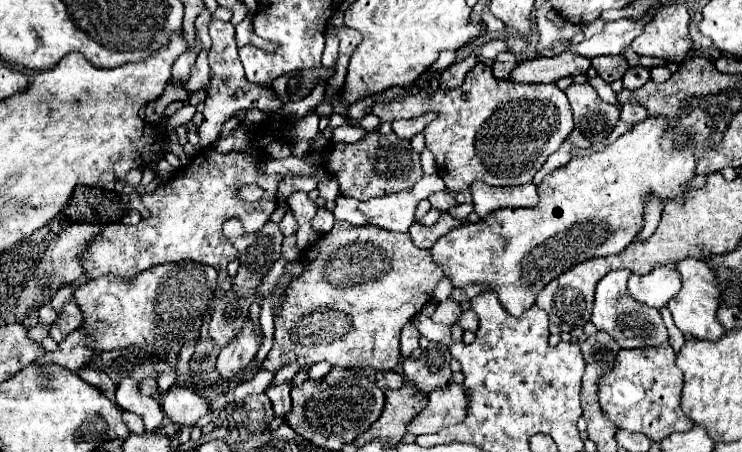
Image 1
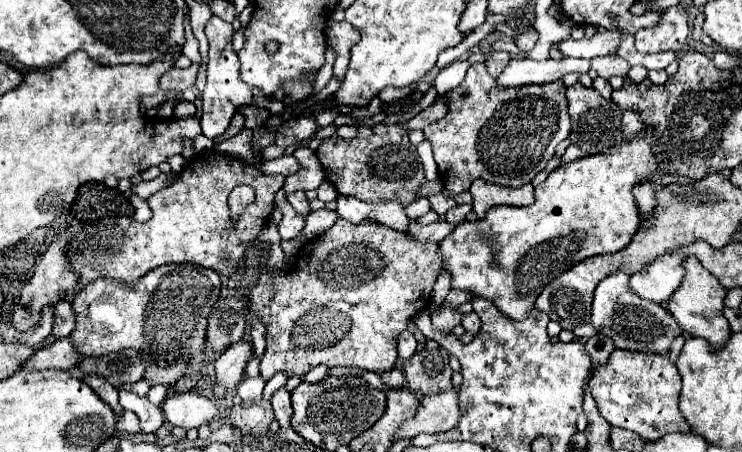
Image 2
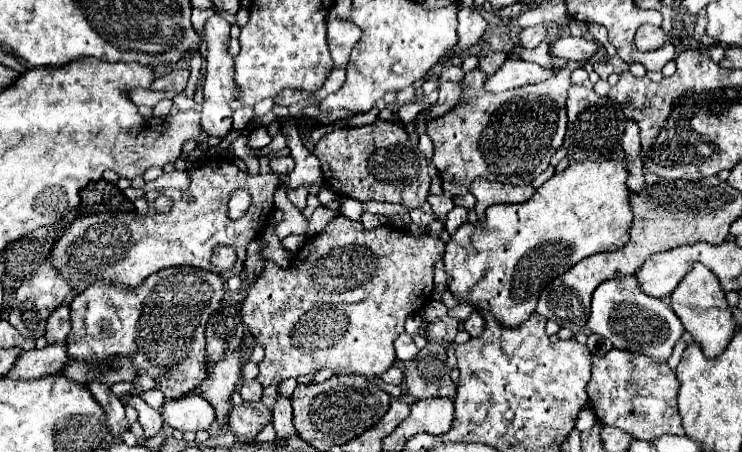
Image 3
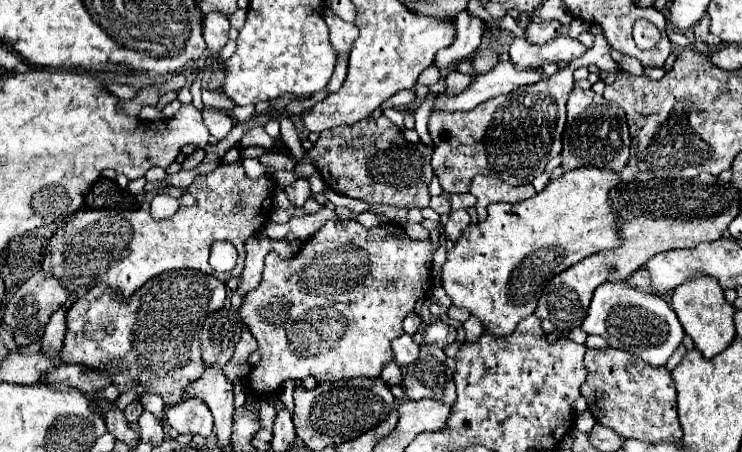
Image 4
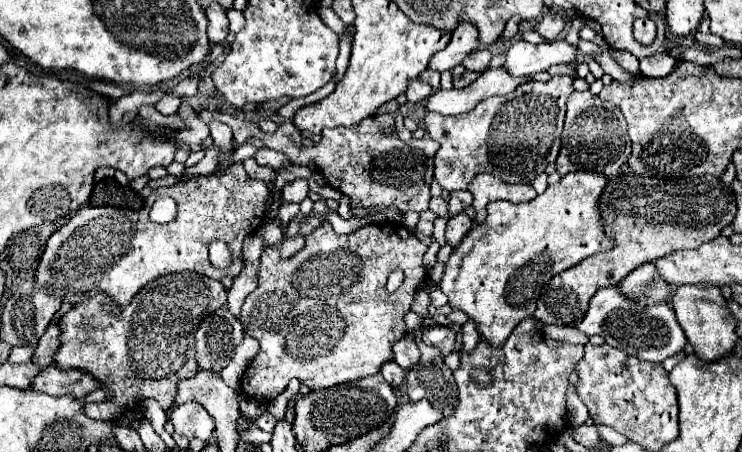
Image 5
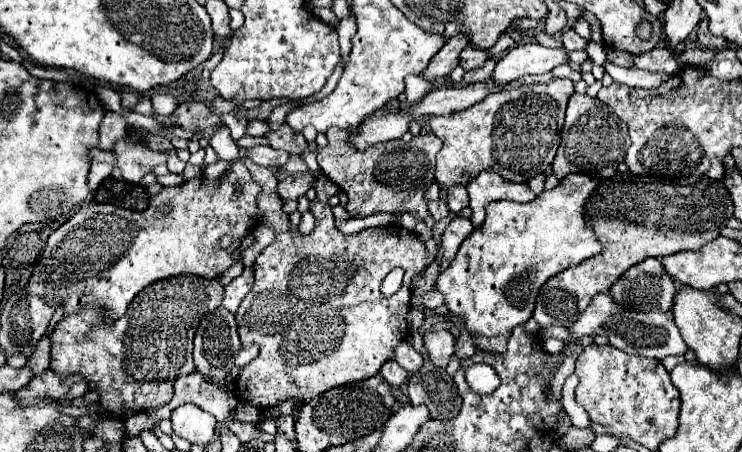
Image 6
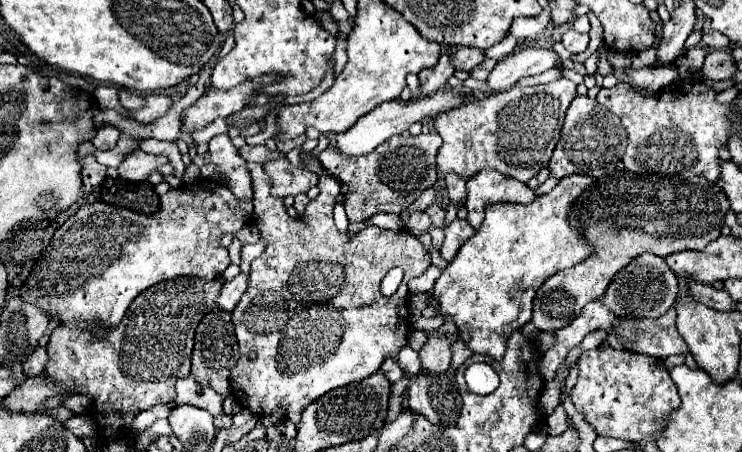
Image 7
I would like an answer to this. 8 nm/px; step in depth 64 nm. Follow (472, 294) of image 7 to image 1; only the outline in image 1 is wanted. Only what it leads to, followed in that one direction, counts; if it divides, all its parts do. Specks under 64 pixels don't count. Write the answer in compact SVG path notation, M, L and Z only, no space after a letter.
M646 118L632 130L622 134L614 144L606 146L602 152L584 158L572 158L568 164L556 168L538 186L538 206L498 210L498 222L490 224L480 220L476 224L462 224L450 230L432 246L432 258L444 274L452 280L456 288L468 284L490 286L498 294L502 308L512 316L522 316L536 300L536 294L554 278L570 270L572 266L596 258L620 254L642 230L642 196L656 194L662 200L678 198L688 188L688 180L694 178L696 158L690 142L676 142L670 132L666 132L664 118Z

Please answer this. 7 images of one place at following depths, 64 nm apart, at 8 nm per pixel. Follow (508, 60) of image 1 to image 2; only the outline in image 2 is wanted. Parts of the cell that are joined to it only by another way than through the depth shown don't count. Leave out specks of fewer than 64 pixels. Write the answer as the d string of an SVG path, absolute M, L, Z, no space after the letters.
M488 52L484 54L486 58L486 68L488 68L488 74L490 76L500 76L500 72L504 70L504 64L508 64L508 60L512 60L512 56L508 52Z

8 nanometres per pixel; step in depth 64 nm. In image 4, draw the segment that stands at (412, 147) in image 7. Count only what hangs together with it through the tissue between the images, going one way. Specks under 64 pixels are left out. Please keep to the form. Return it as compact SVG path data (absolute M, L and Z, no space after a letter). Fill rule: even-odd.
M386 116L364 118L354 126L338 126L320 132L318 142L306 150L314 160L326 186L338 194L368 204L390 204L400 208L426 208L430 202L428 184L434 176L430 158L434 148L422 142L410 144L398 126ZM254 126L250 130L246 130L246 134L242 134L242 140L240 140L240 146L260 146L266 148L266 150L276 150L280 152L282 150L282 136L276 136L273 138L266 134L266 130L262 126Z

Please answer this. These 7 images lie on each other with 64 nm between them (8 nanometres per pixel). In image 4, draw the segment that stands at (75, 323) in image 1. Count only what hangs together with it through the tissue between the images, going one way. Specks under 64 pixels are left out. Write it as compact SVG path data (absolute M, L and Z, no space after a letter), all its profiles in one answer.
M62 308L52 314L52 320L48 322L46 332L44 332L42 340L40 340L42 352L44 352L46 356L54 356L54 354L58 354L60 348L62 348L64 334L66 334L66 320L64 320L64 314L66 314L66 310L62 310Z

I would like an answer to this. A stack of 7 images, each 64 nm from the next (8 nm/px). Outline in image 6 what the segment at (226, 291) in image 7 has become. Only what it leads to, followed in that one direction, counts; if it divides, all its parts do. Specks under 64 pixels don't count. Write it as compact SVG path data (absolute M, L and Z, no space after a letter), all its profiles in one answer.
M246 268L238 278L234 278L228 286L224 286L222 306L230 312L236 312L236 308L240 306L240 300L248 294L250 288L252 288L252 268Z

